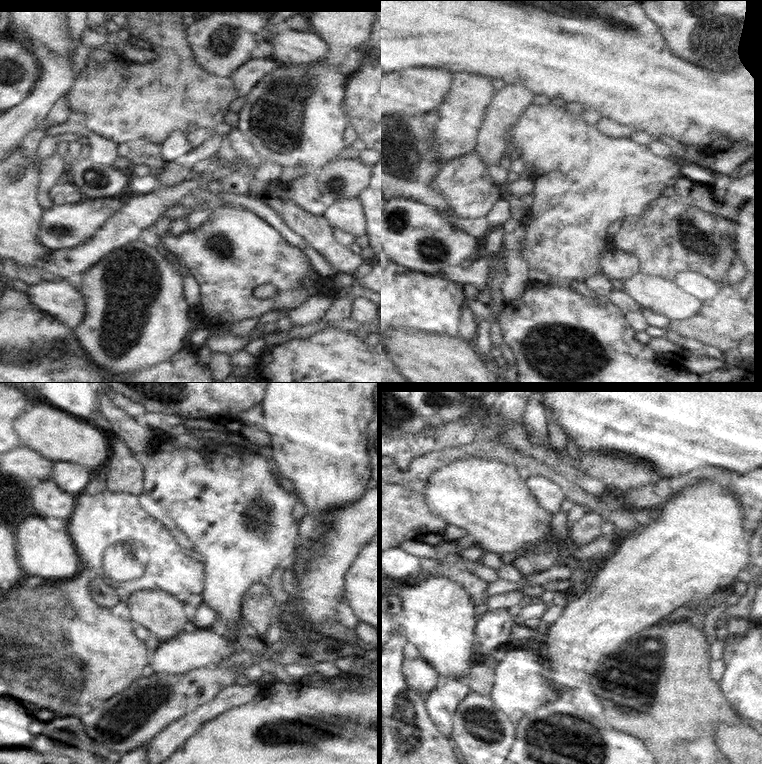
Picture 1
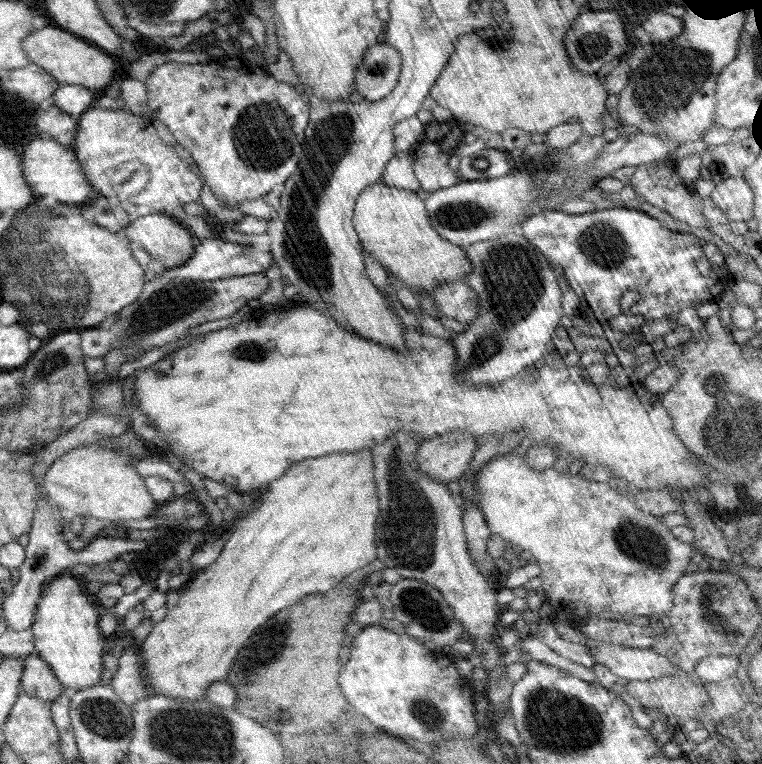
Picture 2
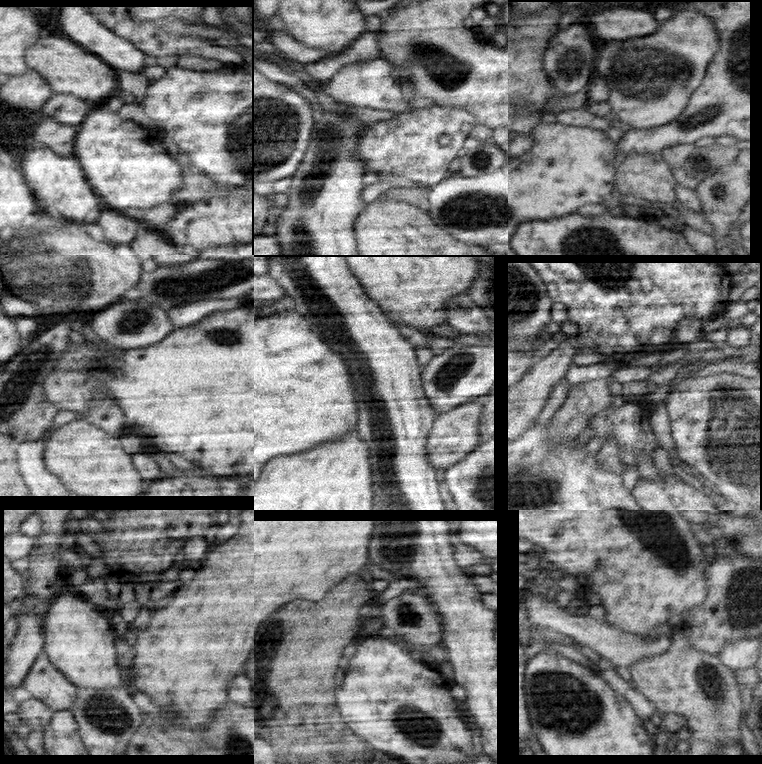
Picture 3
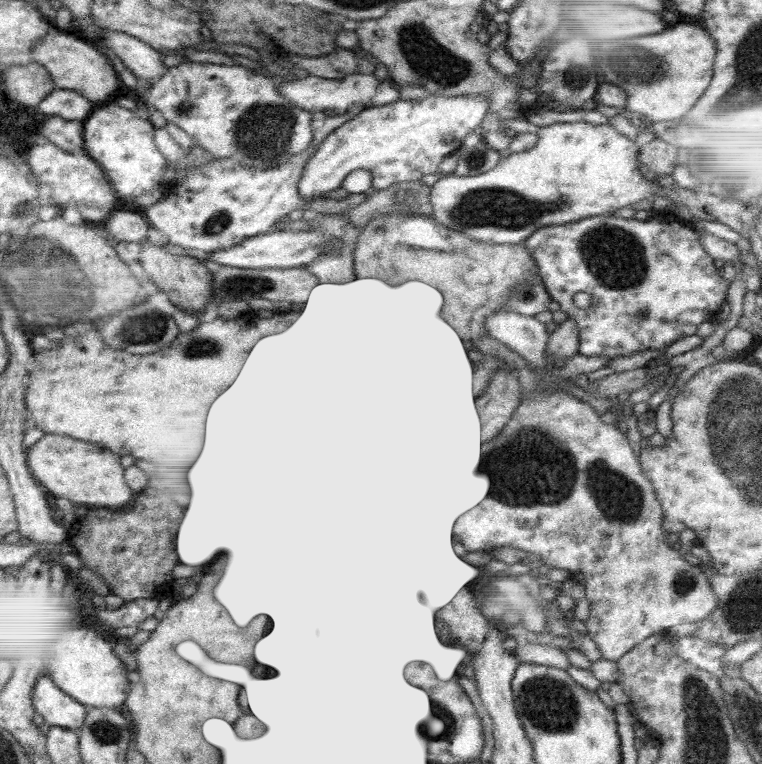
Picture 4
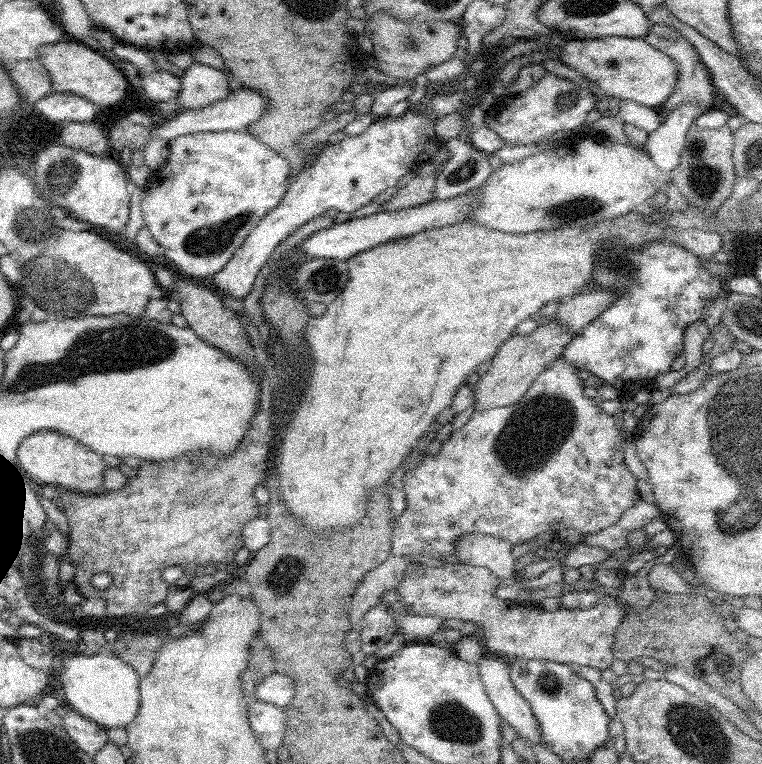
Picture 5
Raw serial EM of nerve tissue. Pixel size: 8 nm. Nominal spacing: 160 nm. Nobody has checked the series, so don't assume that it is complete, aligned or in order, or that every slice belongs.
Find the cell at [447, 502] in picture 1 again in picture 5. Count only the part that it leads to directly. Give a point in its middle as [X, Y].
[49, 459]

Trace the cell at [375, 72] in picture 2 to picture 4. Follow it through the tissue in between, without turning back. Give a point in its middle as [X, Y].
[311, 94]

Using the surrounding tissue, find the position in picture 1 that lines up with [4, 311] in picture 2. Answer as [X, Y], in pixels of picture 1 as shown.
[0, 693]

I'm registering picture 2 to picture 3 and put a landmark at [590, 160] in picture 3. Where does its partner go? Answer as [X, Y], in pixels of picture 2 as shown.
[602, 158]

